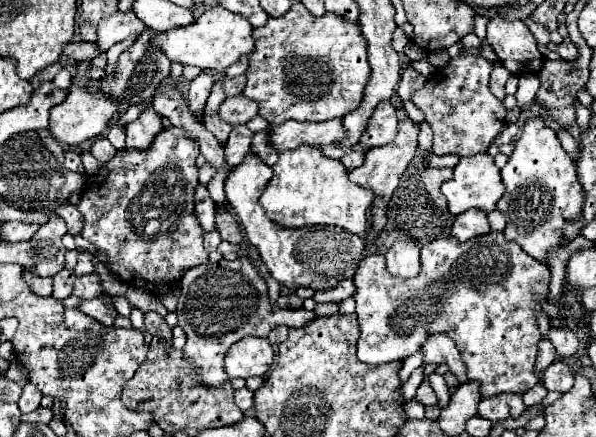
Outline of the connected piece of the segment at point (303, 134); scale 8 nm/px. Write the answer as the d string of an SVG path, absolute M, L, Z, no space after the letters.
M330 119L322 123L286 121L276 127L270 125L270 145L274 145L278 151L298 149L300 145L322 147L330 143L340 143L342 139L346 139L346 135L348 133L342 125L342 119Z

